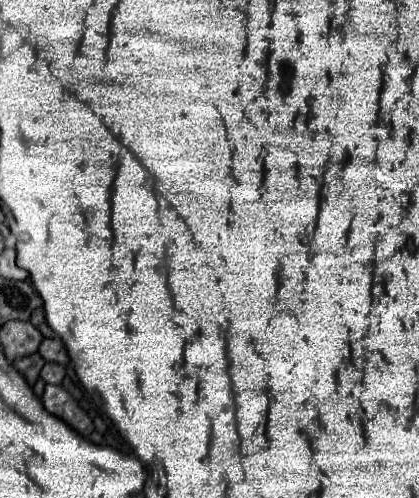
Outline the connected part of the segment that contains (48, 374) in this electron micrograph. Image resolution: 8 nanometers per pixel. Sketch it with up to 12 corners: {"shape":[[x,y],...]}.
{"shape":[[47,362],[41,378],[47,384],[61,384],[65,366]]}

